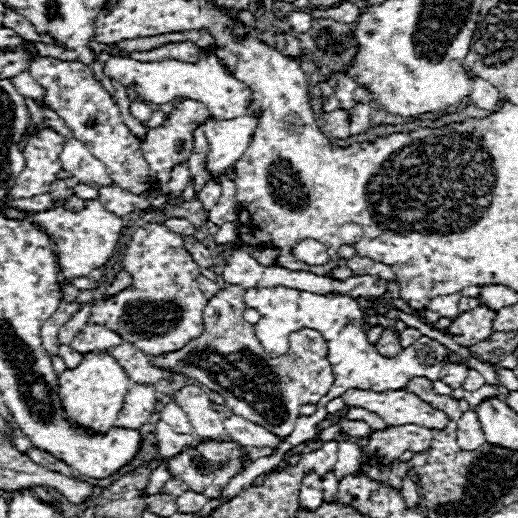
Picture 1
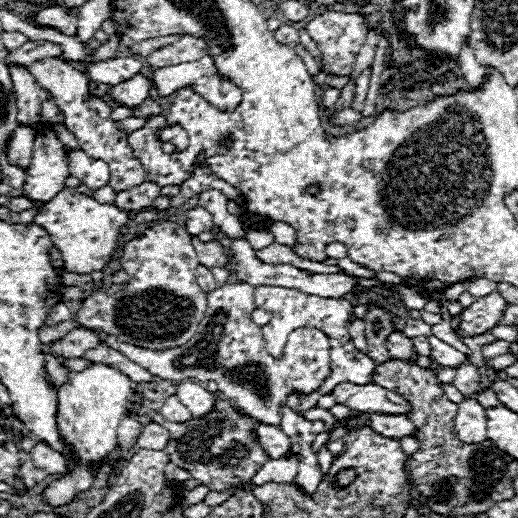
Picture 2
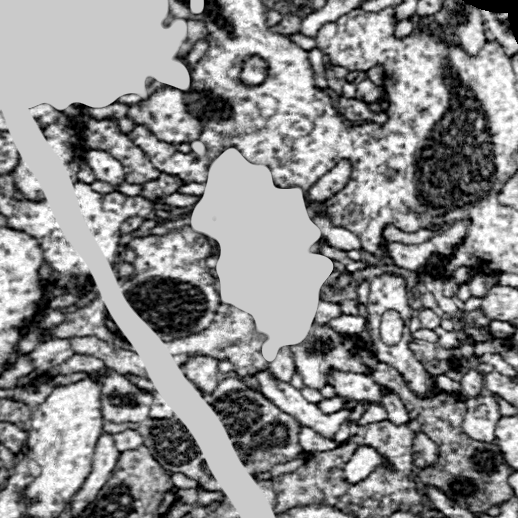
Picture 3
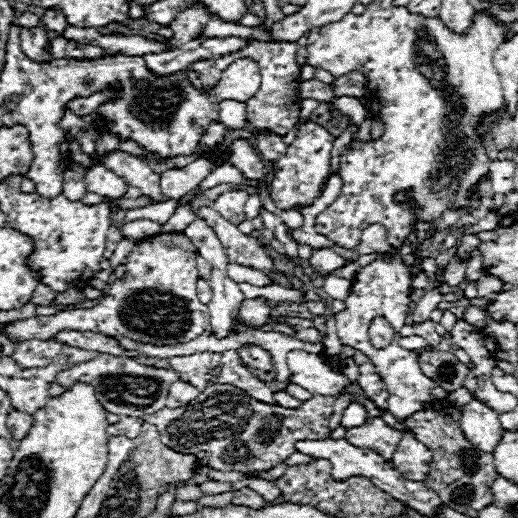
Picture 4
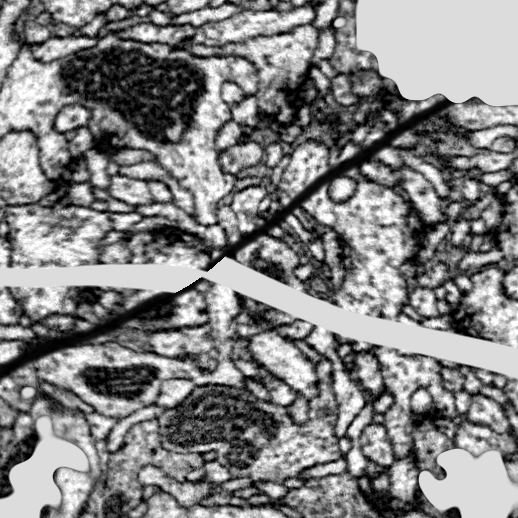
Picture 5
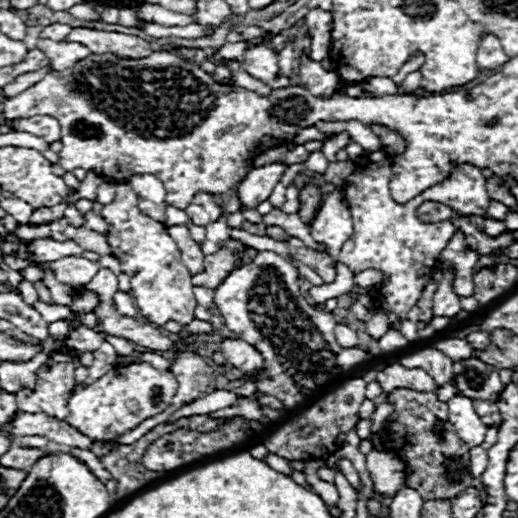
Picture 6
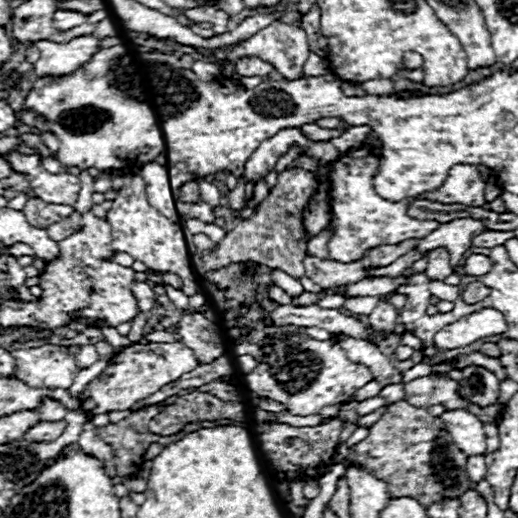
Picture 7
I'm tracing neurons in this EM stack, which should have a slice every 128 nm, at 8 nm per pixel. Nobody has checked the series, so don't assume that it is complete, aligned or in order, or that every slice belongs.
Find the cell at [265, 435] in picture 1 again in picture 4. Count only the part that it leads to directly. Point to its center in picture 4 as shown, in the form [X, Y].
[348, 460]

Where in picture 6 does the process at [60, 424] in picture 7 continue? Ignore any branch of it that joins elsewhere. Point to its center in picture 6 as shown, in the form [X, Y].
[20, 458]

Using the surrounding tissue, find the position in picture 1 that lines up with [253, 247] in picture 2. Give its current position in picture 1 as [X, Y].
[257, 247]

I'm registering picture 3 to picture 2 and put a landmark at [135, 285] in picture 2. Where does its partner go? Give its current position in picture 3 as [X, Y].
[144, 281]

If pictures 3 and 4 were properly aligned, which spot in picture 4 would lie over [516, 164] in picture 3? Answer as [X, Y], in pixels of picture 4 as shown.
[511, 171]

